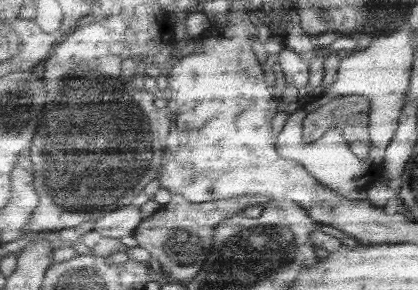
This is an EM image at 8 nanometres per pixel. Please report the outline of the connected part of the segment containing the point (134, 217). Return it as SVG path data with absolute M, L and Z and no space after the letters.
M126 206L122 210L110 212L104 218L100 218L96 222L96 232L104 234L106 238L124 238L124 236L132 236L134 230L144 222L146 218L142 216L138 206Z

